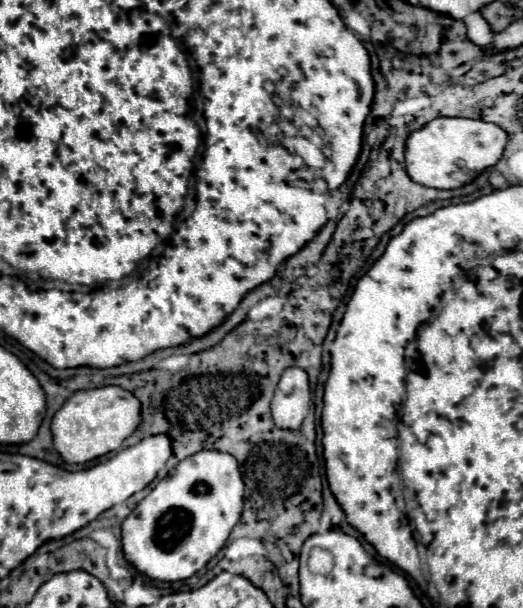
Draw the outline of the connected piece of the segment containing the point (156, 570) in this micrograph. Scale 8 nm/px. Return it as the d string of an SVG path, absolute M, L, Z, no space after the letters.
M202 450L184 458L168 478L160 480L156 488L132 510L132 514L122 522L122 550L124 558L142 574L160 582L186 580L198 570L202 570L226 544L232 528L240 520L244 504L244 482L234 456Z

